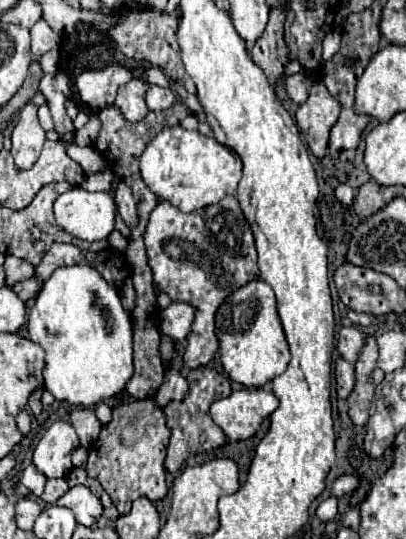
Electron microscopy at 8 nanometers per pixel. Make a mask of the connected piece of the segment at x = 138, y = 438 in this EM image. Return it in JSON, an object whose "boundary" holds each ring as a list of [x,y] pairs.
{"boundary":[[[152,398],[122,404],[114,408],[112,422],[102,428],[100,438],[88,448],[86,474],[102,484],[120,514],[128,514],[130,504],[140,496],[146,496],[152,502],[166,496],[164,458],[168,440],[170,430],[166,426],[164,410]]]}

